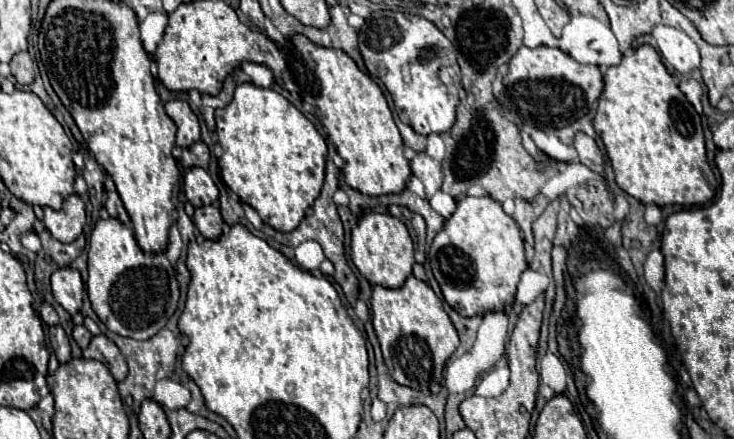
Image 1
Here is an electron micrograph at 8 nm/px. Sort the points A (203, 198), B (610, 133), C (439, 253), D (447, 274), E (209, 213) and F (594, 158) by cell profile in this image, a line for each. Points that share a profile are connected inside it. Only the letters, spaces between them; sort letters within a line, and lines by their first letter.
A
B
C D
E
F

